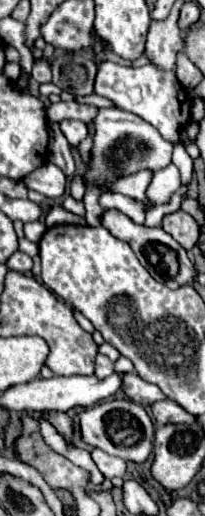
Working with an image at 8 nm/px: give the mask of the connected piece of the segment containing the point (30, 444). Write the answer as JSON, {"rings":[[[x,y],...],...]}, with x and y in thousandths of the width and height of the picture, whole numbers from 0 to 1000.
{"rings":[[[132,808],[112,816],[112,847],[93,851],[83,866],[102,874],[102,890],[180,905],[259,948],[317,948],[317,952],[346,952],[356,959],[415,955],[415,940],[434,928],[424,913],[356,901],[327,886],[249,874],[210,859],[190,824],[161,808]]]}

